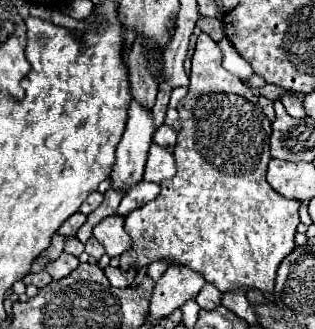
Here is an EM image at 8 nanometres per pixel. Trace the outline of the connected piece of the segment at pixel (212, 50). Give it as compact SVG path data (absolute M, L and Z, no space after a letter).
M199 34L197 38L197 46L195 46L195 54L193 54L193 66L191 66L191 84L189 84L189 94L185 96L185 100L179 102L177 110L179 110L179 116L181 116L181 132L177 134L177 144L175 144L175 162L177 162L177 174L171 178L171 180L163 180L161 182L161 194L147 202L143 208L131 212L127 218L125 218L125 230L127 234L131 236L133 240L133 246L121 256L121 270L127 272L129 268L143 268L143 266L149 266L151 262L155 260L165 260L167 264L181 264L181 266L187 266L195 272L199 272L207 284L213 284L219 292L237 292L237 290L247 290L247 288L255 288L255 290L261 290L267 294L267 300L273 298L273 284L275 284L275 274L277 274L277 268L281 264L281 260L291 254L291 250L295 248L295 242L293 242L293 236L295 236L295 228L299 224L299 202L297 200L287 200L283 198L281 194L277 194L265 180L265 172L267 172L267 162L269 162L269 134L271 134L271 122L265 118L259 102L257 102L257 96L253 94L253 90L241 82L239 78L235 78L235 74L227 72L223 66L221 66L221 60L223 60L223 54L221 54L221 48L217 46L217 42L213 42L207 34Z

